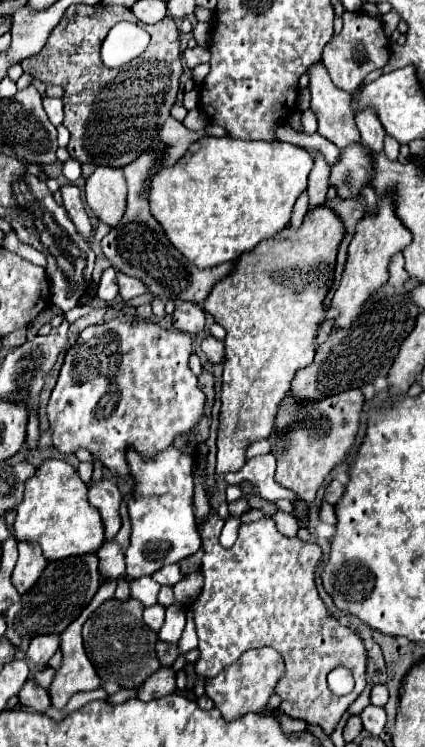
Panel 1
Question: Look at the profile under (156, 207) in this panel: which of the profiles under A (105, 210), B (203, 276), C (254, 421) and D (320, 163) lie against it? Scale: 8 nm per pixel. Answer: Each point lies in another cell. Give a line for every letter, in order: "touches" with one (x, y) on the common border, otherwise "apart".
A: apart
B: touches (168, 238)
C: touches (260, 242)
D: touches (309, 173)

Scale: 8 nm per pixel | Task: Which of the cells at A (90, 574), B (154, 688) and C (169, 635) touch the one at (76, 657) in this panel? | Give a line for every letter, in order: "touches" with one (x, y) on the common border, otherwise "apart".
A: touches (82, 610)
B: apart
C: apart

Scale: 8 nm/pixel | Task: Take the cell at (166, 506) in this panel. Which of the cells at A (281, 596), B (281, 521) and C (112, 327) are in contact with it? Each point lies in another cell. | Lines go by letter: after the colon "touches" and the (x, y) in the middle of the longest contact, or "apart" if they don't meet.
A: touches (199, 534)
B: apart
C: touches (141, 454)

